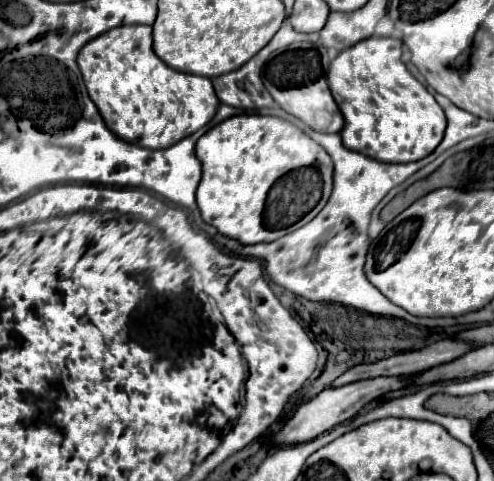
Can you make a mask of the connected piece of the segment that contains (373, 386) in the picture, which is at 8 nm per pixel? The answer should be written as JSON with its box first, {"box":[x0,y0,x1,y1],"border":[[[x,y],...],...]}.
{"box":[274,376,412,444],"border":[[[378,376],[378,378],[350,382],[350,384],[344,384],[344,386],[338,386],[338,388],[328,388],[328,390],[320,392],[316,398],[312,398],[310,402],[302,404],[294,412],[294,416],[284,424],[284,428],[274,436],[274,442],[278,442],[278,444],[308,442],[308,440],[320,436],[322,432],[334,428],[336,424],[342,424],[342,422],[354,418],[358,414],[358,410],[362,406],[366,406],[368,402],[372,402],[374,398],[380,398],[386,392],[400,390],[400,386],[410,386],[410,384],[412,384],[412,376]]]}

